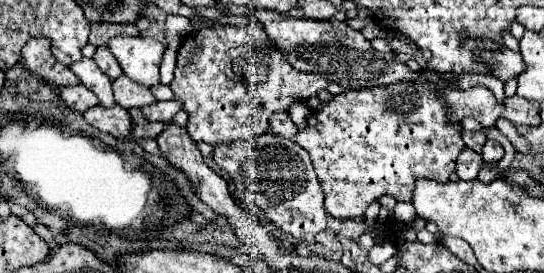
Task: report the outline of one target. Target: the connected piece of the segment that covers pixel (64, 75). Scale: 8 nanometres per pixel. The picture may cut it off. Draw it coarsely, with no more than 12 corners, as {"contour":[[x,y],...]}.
{"contour":[[31,38],[25,66],[53,86],[79,84],[51,54],[49,38]]}

